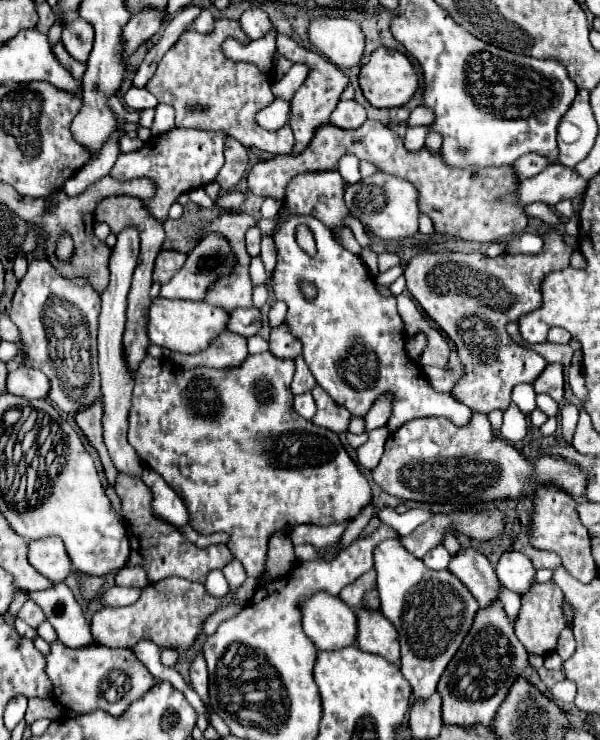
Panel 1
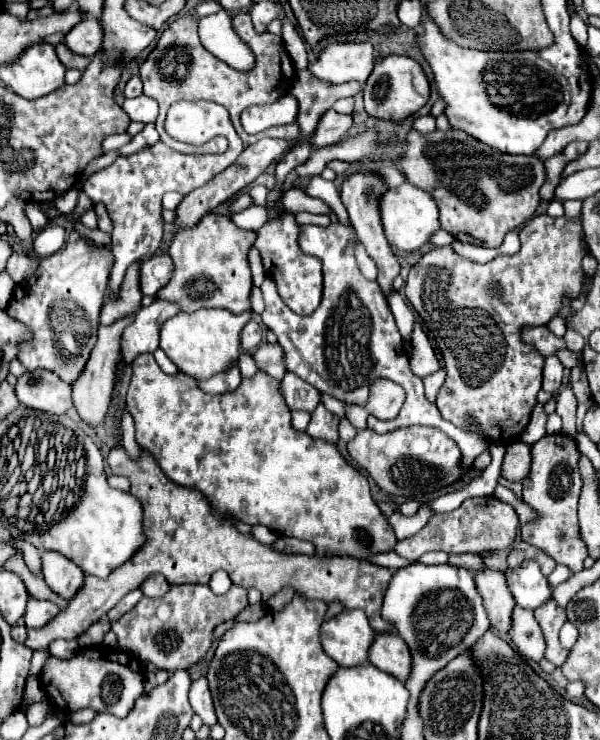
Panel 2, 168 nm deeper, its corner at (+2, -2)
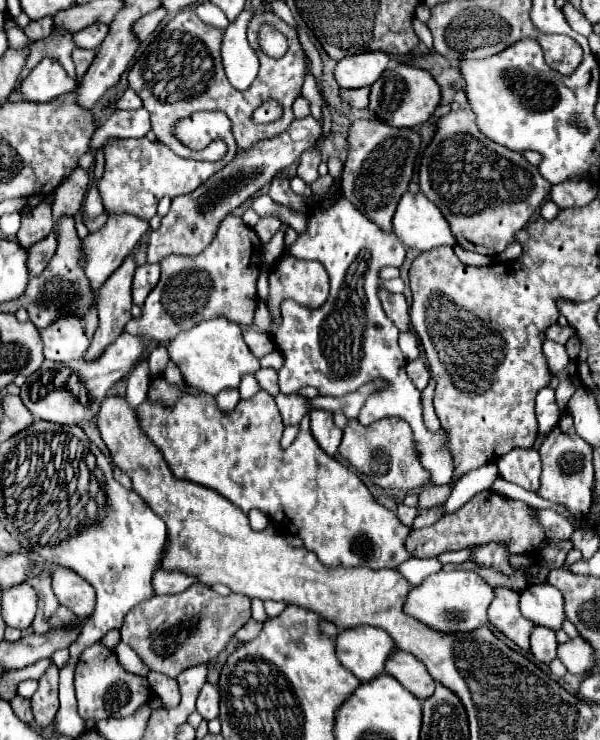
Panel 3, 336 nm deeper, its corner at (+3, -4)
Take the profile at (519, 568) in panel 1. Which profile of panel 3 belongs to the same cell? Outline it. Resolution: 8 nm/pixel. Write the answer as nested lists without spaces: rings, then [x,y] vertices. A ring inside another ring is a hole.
[[[547,582],[533,584],[521,594],[521,612],[535,626],[545,626],[553,632],[559,632],[567,620],[561,592]]]

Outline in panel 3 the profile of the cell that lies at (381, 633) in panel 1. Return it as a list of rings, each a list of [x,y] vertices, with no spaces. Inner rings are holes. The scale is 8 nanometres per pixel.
[[[395,650],[385,668],[419,700],[427,700],[435,692],[435,680],[427,672],[425,664],[421,664],[421,660],[417,660],[409,652]]]

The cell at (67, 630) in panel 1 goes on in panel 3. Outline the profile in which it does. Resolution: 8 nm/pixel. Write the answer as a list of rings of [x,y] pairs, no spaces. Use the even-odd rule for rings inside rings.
[[[119,644],[117,648],[115,648],[115,654],[117,654],[117,658],[119,658],[119,662],[123,664],[123,668],[127,670],[127,672],[133,672],[133,674],[141,674],[143,678],[147,678],[147,674],[149,674],[149,668],[147,668],[147,664],[127,646],[127,644]]]

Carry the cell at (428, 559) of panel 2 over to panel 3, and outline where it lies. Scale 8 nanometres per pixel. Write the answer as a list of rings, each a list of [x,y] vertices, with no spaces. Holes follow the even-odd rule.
[[[412,557],[411,560],[403,562],[399,566],[399,572],[409,580],[411,586],[417,586],[421,584],[427,576],[435,574],[441,570],[441,562],[437,558],[427,558],[427,560],[421,560],[421,558]]]

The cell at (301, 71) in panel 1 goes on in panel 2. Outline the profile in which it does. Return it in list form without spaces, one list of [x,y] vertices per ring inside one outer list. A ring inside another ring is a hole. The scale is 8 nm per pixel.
[[[330,42],[308,70],[326,82],[342,84],[350,80],[366,82],[374,68],[374,48],[370,42]]]

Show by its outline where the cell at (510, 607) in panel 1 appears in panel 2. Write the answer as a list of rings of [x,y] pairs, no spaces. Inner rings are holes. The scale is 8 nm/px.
[[[520,606],[514,608],[512,626],[510,626],[508,634],[522,656],[526,656],[528,660],[534,660],[534,662],[542,660],[544,638],[542,638],[538,622],[530,610],[522,610]]]

